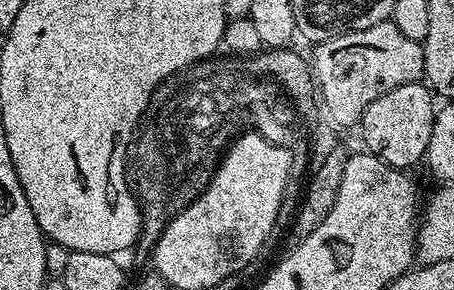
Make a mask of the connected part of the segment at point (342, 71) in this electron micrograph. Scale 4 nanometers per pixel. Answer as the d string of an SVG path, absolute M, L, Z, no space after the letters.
M390 21L327 39L324 43L314 44L313 50L309 62L315 73L323 110L328 120L339 129L351 127L354 123L356 126L365 109L369 109L377 97L389 93L389 89L417 83L424 78L422 43L409 41L409 37L405 37Z

